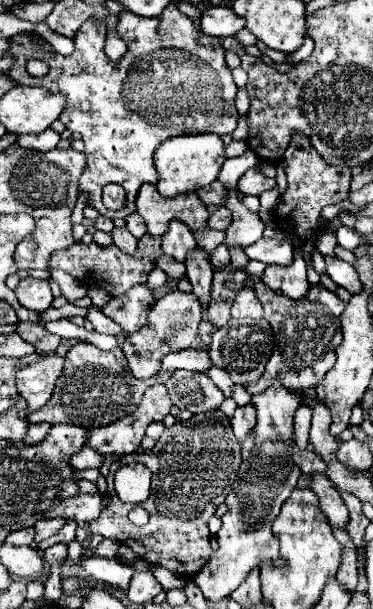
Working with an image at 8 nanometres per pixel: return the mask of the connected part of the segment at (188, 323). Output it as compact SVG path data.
M173 291L167 293L163 299L155 303L155 309L151 309L151 319L141 327L139 331L127 335L123 341L121 349L125 351L129 359L129 369L137 379L147 379L159 371L161 357L171 351L179 349L189 349L195 339L197 339L197 327L203 319L201 303L193 293L183 293L183 291Z

